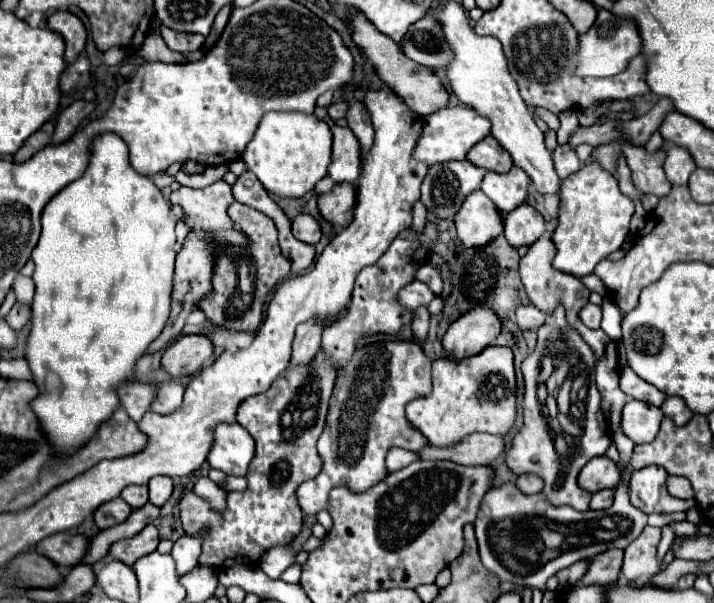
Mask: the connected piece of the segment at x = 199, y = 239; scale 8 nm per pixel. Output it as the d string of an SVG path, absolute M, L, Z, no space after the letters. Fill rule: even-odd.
M217 181L205 189L191 189L191 187L179 187L177 191L171 193L171 205L179 205L183 209L183 223L187 225L187 235L181 241L181 251L177 253L177 265L175 265L175 289L173 289L173 305L171 305L171 319L161 331L161 335L153 341L149 347L149 353L155 353L171 339L181 335L183 325L189 317L191 311L197 309L199 301L203 297L209 297L213 293L213 271L215 271L215 261L219 255L219 249L227 245L237 245L237 247L247 247L249 239L235 227L233 219L229 217L227 209L235 201L231 185L225 181Z

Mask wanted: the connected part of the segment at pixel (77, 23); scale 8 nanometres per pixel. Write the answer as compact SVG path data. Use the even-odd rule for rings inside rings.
M55 11L49 19L47 19L47 27L51 31L57 31L63 35L65 39L65 59L67 63L73 63L79 53L85 47L87 41L87 31L85 25L81 23L81 19L77 15L73 15L71 11Z

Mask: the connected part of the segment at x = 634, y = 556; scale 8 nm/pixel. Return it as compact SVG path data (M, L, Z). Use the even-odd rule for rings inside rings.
M647 525L627 549L621 575L625 579L645 583L660 570L660 561L657 559L657 546L661 541L661 529Z

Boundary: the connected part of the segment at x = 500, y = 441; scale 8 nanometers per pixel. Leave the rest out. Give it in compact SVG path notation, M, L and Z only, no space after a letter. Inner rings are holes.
M473 433L451 449L427 445L419 455L421 459L449 459L461 465L493 465L493 461L505 451L505 439L501 435Z

